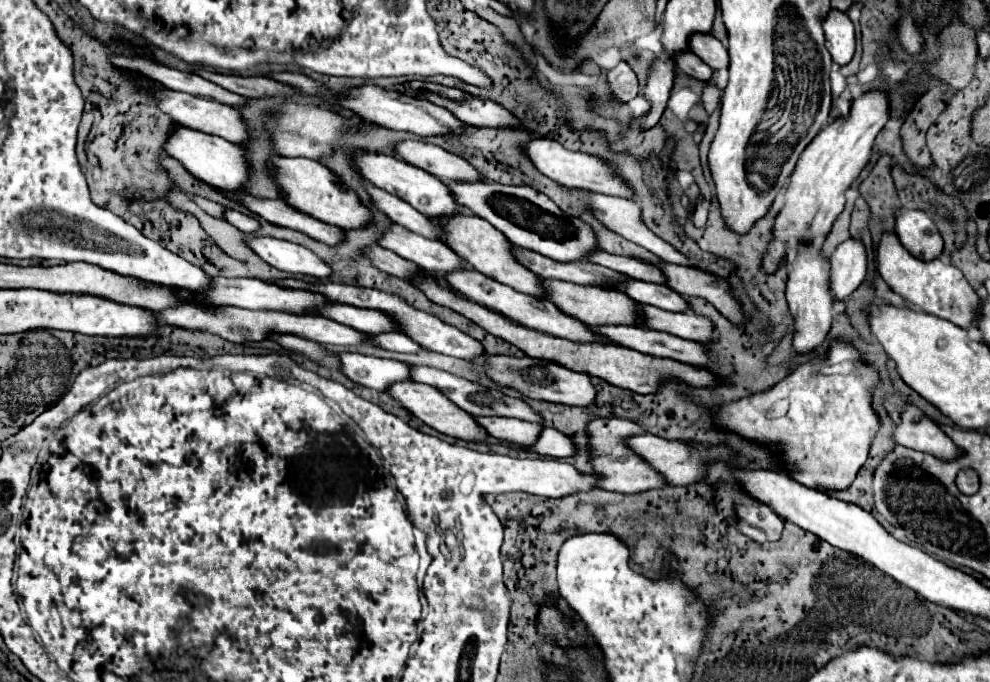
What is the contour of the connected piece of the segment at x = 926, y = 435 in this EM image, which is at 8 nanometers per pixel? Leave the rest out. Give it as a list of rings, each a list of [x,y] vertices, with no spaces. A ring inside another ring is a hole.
[[[905,402],[901,410],[901,422],[895,426],[891,440],[895,444],[939,456],[941,460],[951,460],[951,456],[955,456],[955,444],[951,444],[951,440],[943,436],[943,430],[939,430],[939,426],[927,420],[921,410],[909,402]],[[915,418],[921,420],[915,422]]]

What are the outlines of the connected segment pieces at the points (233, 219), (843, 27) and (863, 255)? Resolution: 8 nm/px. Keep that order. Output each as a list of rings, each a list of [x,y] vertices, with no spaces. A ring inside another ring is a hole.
[[[225,210],[223,220],[229,222],[231,226],[235,226],[237,230],[245,232],[245,234],[253,234],[259,230],[259,222],[253,216],[247,216],[247,214],[237,212],[237,210]]]
[[[833,10],[823,22],[823,30],[827,38],[825,46],[833,62],[839,66],[849,64],[855,54],[855,28],[853,22],[847,18],[847,14]]]
[[[849,238],[839,244],[833,256],[829,258],[829,290],[835,300],[845,300],[865,278],[867,274],[867,252],[863,242]]]

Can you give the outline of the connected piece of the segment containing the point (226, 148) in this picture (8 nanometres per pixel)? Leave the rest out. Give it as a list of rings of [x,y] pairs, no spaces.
[[[173,124],[167,134],[167,142],[163,144],[163,150],[167,156],[175,158],[191,176],[221,190],[239,190],[249,176],[245,150],[239,144],[227,142],[219,136],[211,136],[205,132],[197,132],[197,130]]]

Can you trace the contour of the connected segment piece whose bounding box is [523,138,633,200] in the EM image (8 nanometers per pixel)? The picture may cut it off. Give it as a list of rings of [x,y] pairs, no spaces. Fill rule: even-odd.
[[[533,138],[523,146],[525,156],[531,160],[531,164],[545,174],[547,178],[555,180],[561,186],[567,188],[583,188],[583,190],[591,190],[591,192],[601,192],[607,196],[623,196],[623,198],[633,198],[633,190],[611,172],[609,166],[605,166],[603,160],[583,154],[583,152],[571,152],[567,148],[563,148],[559,142],[547,140],[547,138]]]

